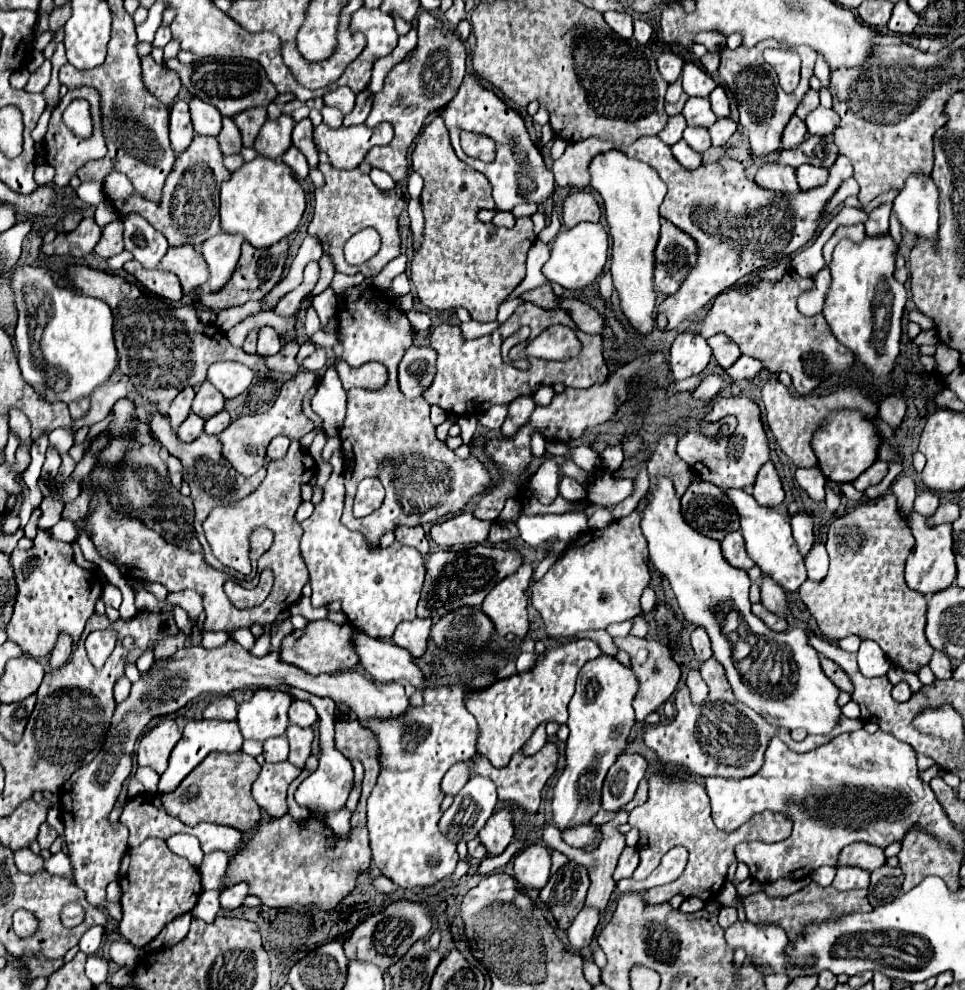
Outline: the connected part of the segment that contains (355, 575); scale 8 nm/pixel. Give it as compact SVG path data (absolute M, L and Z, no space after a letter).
M335 452L329 460L333 464L333 474L323 490L323 502L315 506L315 512L301 524L303 526L303 538L301 538L301 554L309 568L309 579L312 588L311 604L313 607L327 607L330 603L339 600L342 611L349 622L367 632L369 636L377 640L391 640L395 626L405 620L413 620L415 608L419 602L421 584L425 578L425 556L417 552L415 548L407 548L399 542L391 544L389 548L375 548L369 550L365 538L361 532L353 532L347 526L341 524L343 514L343 498L345 498L345 486L343 486L343 460L341 452Z

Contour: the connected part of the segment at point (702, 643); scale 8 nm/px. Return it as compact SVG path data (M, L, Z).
M695 628L695 632L691 634L691 646L693 646L695 656L697 656L699 662L705 662L705 660L709 660L713 656L711 640L709 640L705 628Z

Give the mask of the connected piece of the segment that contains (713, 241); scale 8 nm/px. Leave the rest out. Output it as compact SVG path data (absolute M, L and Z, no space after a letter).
M657 136L639 138L625 150L625 154L657 170L669 188L661 204L661 216L671 220L677 228L691 232L701 248L697 268L689 272L675 294L667 296L661 306L657 306L659 330L677 328L685 318L699 312L709 300L729 290L739 278L777 262L807 244L817 230L817 220L827 200L835 194L843 180L853 176L849 158L839 154L829 170L829 180L825 186L799 192L797 196L777 196L777 192L757 188L757 184L745 176L745 170L737 160L723 158L717 164L685 170L671 154L671 148Z

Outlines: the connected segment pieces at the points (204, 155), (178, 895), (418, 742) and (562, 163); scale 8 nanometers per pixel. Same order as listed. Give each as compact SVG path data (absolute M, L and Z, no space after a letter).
M195 136L193 144L179 154L169 180L165 182L161 204L153 204L133 192L129 178L121 172L111 172L105 182L103 190L107 200L115 206L119 214L125 212L141 212L153 228L157 228L169 242L169 246L183 246L193 244L199 248L207 238L221 232L219 228L219 186L221 182L229 180L231 172L223 166L223 154L219 144L213 136Z
M149 838L141 848L127 850L121 870L119 870L119 884L123 890L121 906L123 906L123 920L119 924L119 932L137 948L145 948L171 920L177 916L191 912L201 896L199 888L201 876L189 860L175 856L165 840Z
M461 682L451 688L435 688L425 690L423 708L409 708L405 718L397 720L367 720L367 724L379 738L381 744L381 776L367 800L367 830L369 830L369 846L373 850L373 860L381 874L389 876L401 888L425 888L453 874L459 856L457 850L447 838L439 832L437 822L441 818L439 804L443 802L443 792L439 788L445 772L463 760L469 760L477 750L479 724L475 716L463 704Z
M589 138L589 140L581 140L581 142L571 142L565 148L565 154L553 162L553 176L557 186L577 186L577 188L585 188L589 184L589 172L587 166L591 162L593 156L597 156L599 152L607 152L613 150L615 146L611 142L601 142L597 138Z

